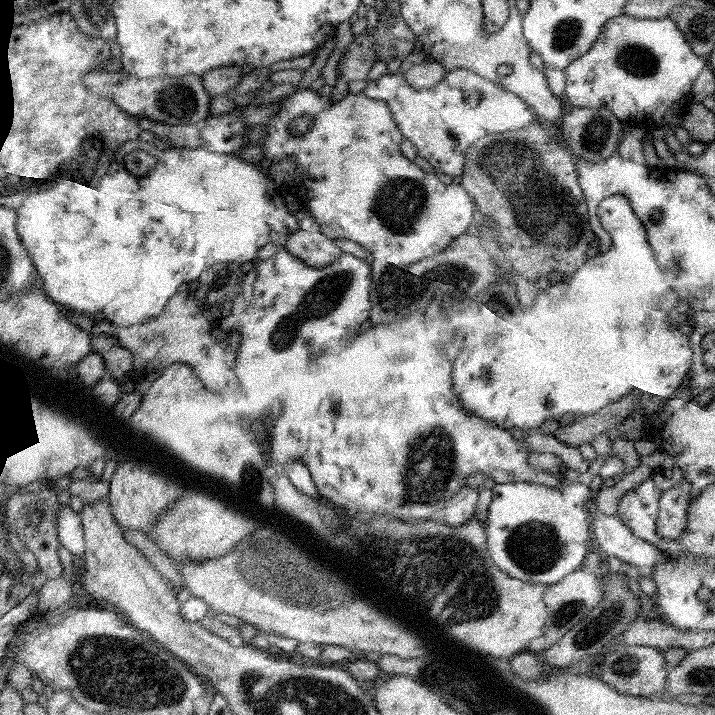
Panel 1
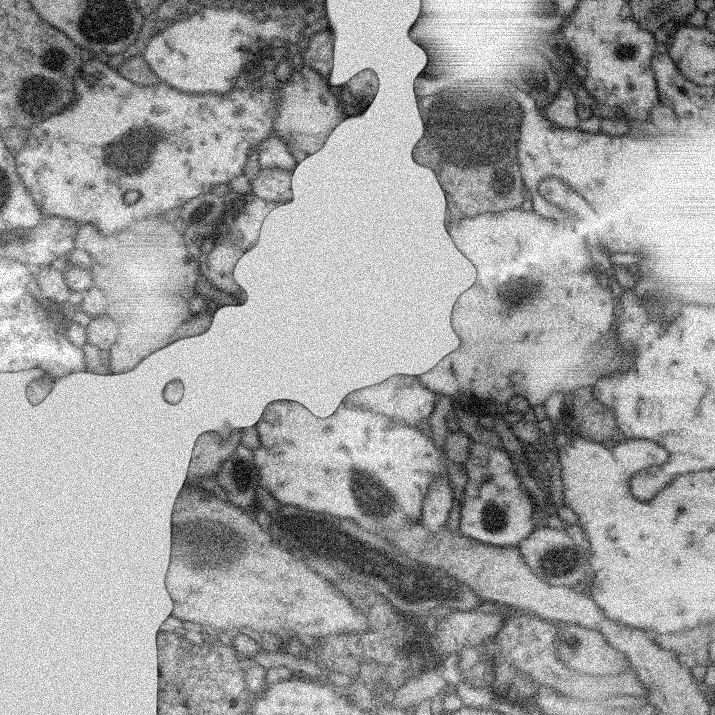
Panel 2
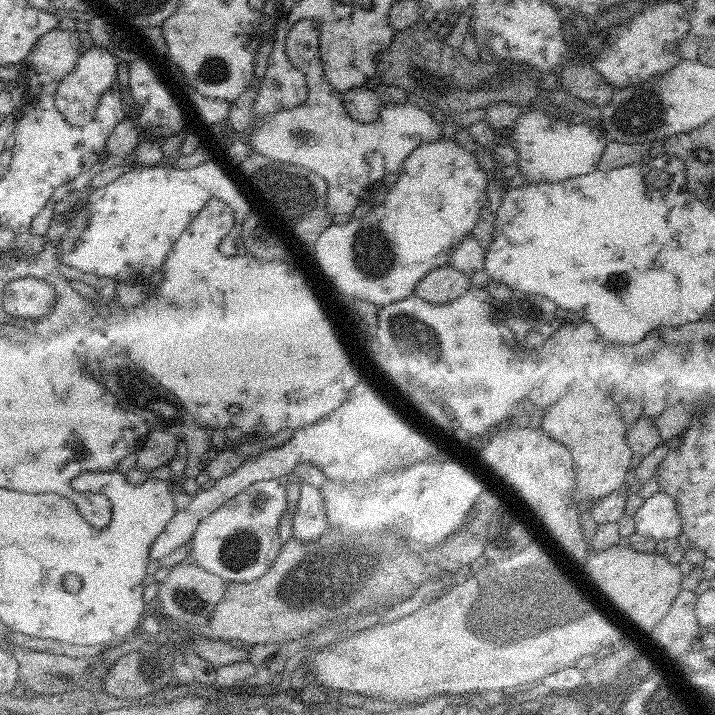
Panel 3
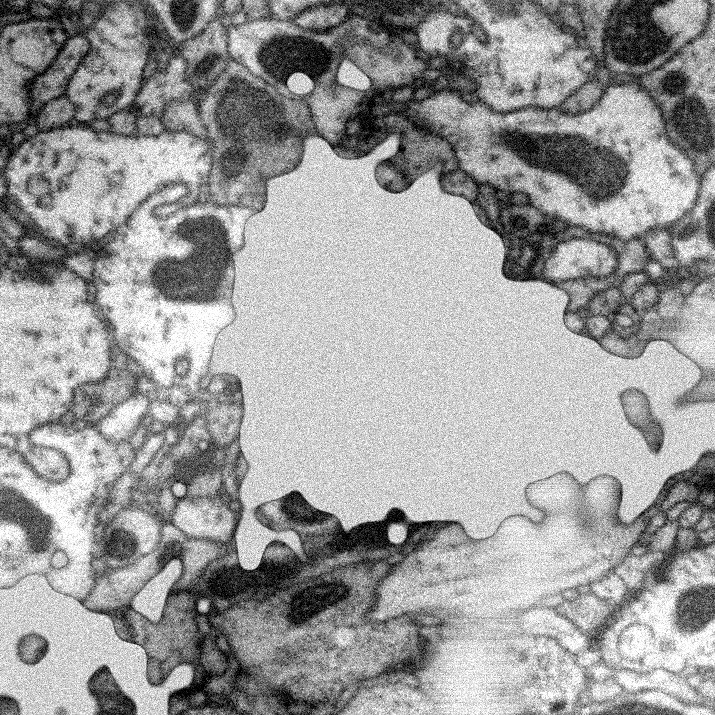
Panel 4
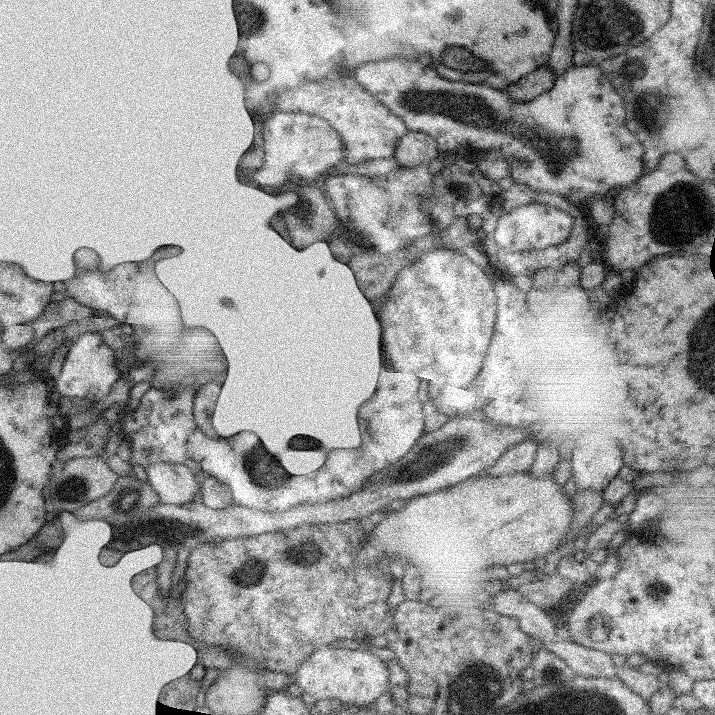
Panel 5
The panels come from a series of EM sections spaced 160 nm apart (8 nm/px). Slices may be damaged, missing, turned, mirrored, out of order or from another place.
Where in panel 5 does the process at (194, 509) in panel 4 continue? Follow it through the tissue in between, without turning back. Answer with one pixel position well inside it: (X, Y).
(175, 484)

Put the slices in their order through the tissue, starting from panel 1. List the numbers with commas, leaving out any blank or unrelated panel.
1, 3, 2, 4, 5

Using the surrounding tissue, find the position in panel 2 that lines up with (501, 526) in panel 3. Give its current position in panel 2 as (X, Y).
(247, 479)

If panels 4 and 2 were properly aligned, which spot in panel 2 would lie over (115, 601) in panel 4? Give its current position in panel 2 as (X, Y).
(575, 617)

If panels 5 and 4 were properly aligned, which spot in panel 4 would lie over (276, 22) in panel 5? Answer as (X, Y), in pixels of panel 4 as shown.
(322, 59)

